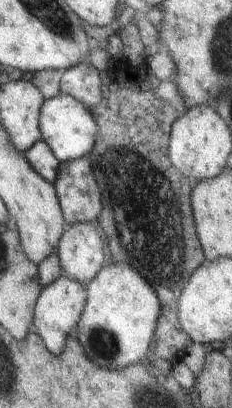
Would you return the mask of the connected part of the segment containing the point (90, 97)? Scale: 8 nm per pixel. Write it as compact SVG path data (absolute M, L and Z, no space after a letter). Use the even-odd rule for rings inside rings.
M80 62L66 69L60 76L59 85L61 93L78 99L88 109L96 107L104 96L100 73L89 63Z

